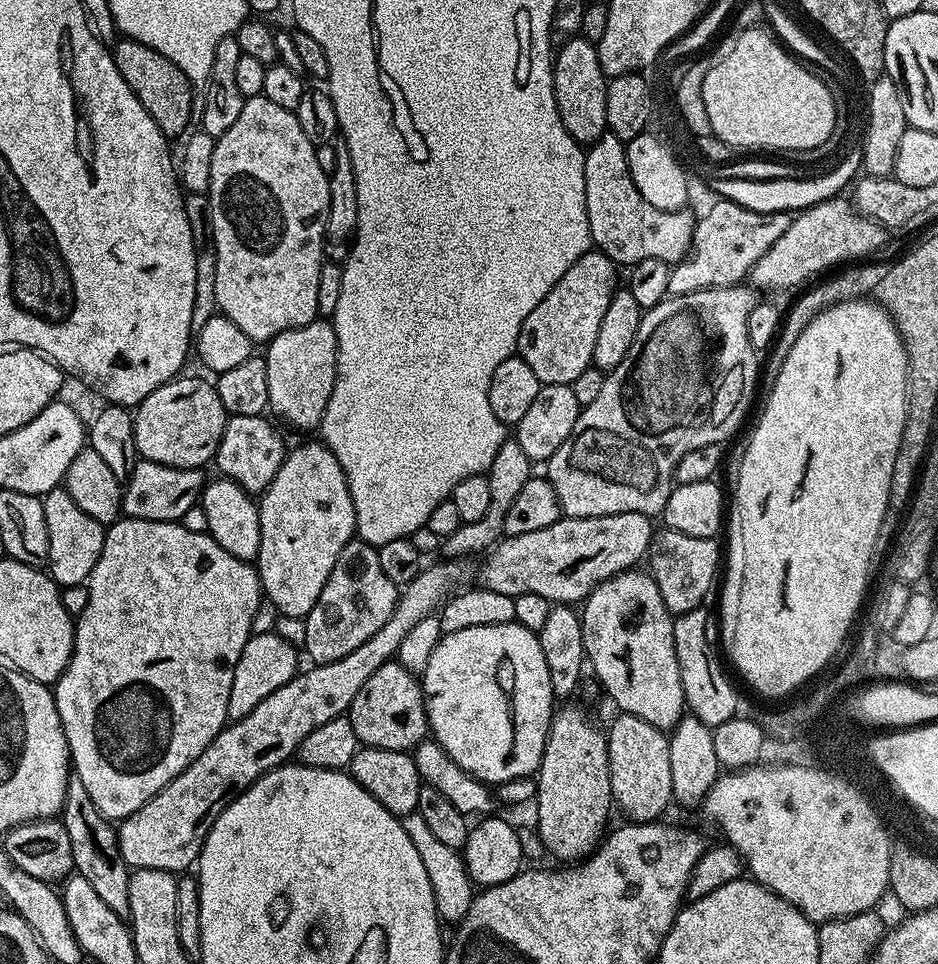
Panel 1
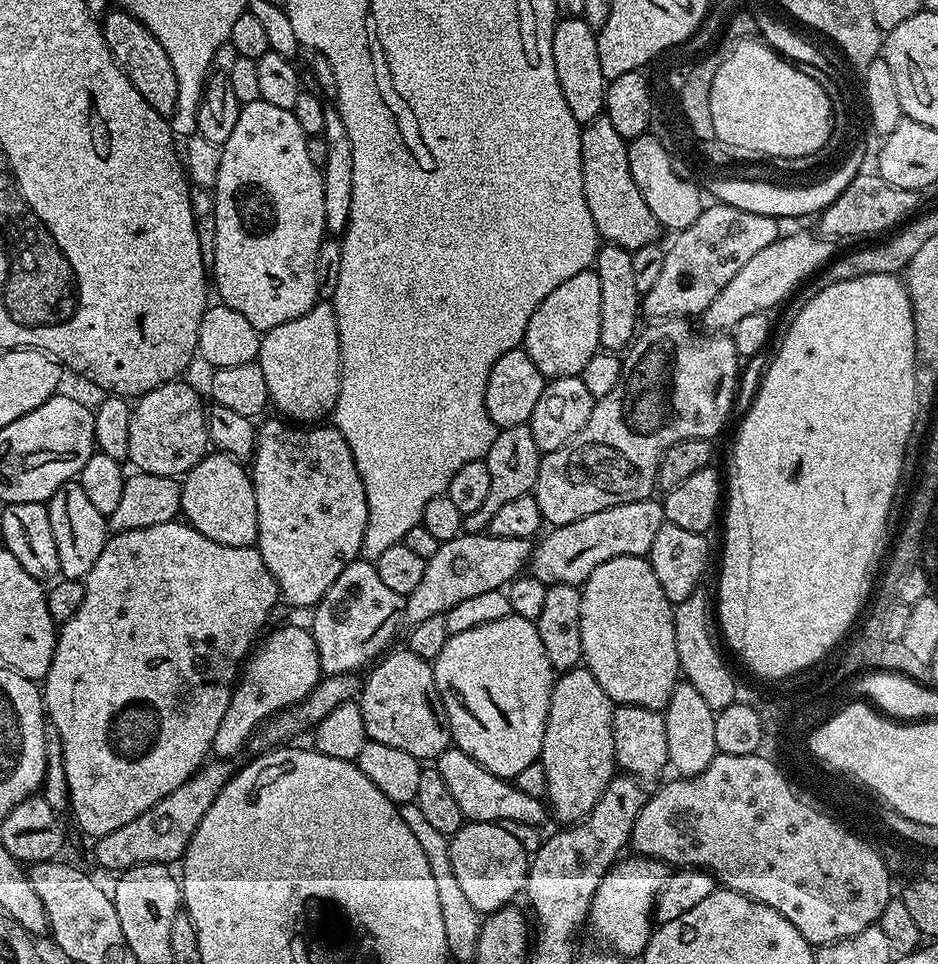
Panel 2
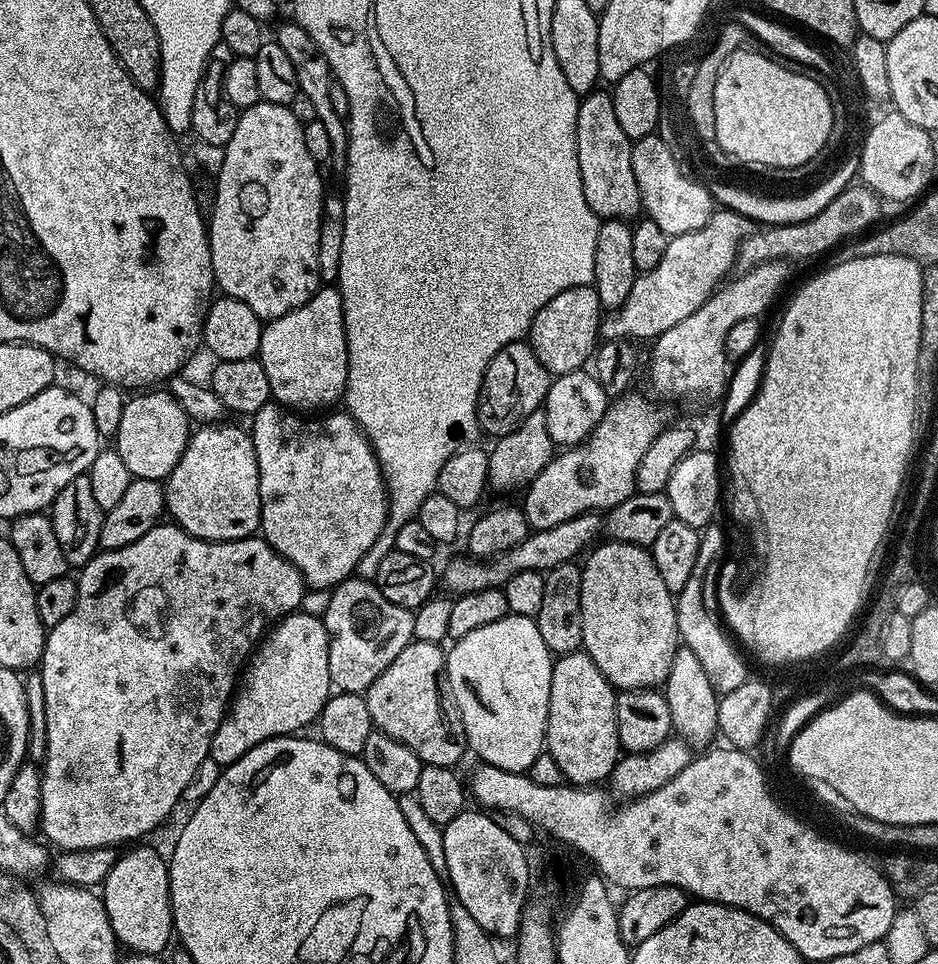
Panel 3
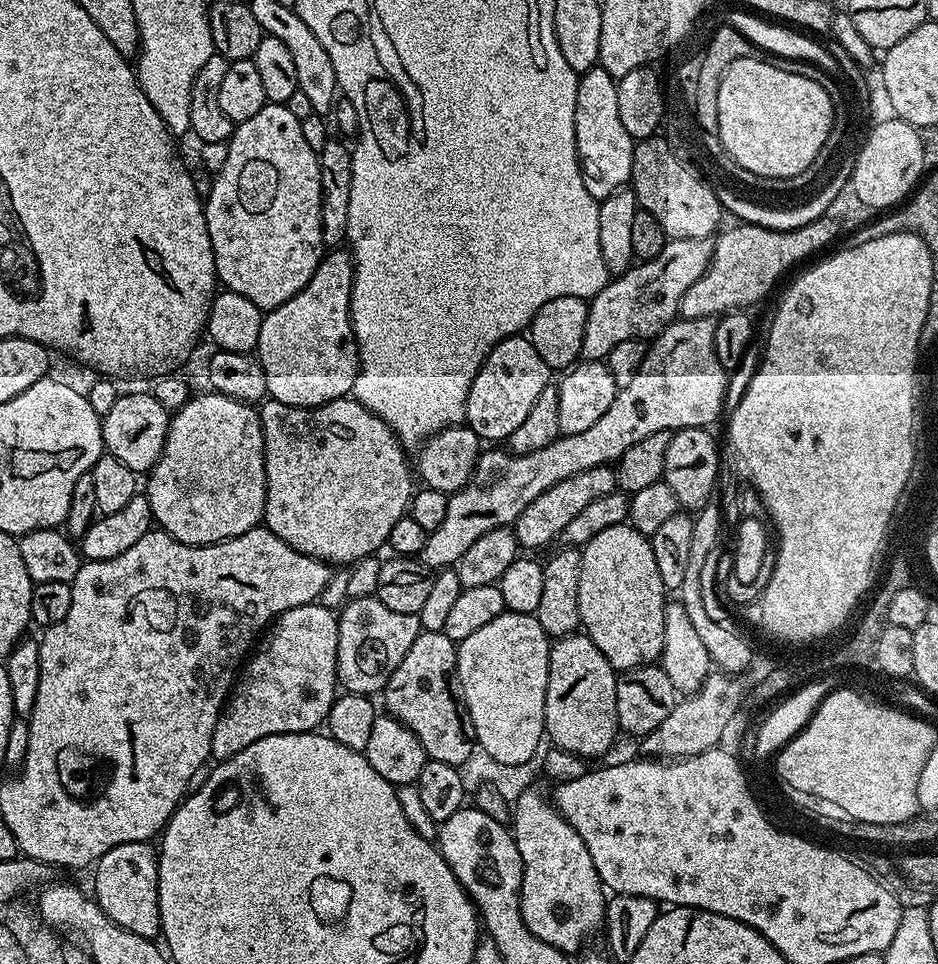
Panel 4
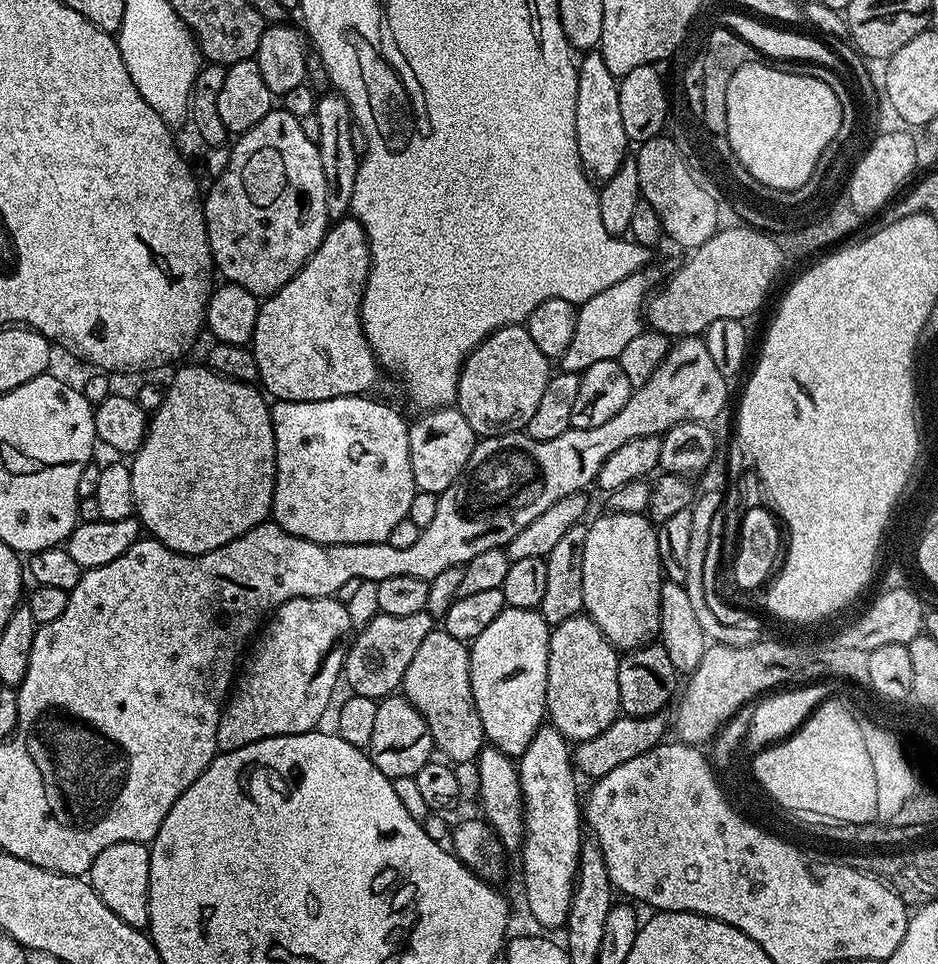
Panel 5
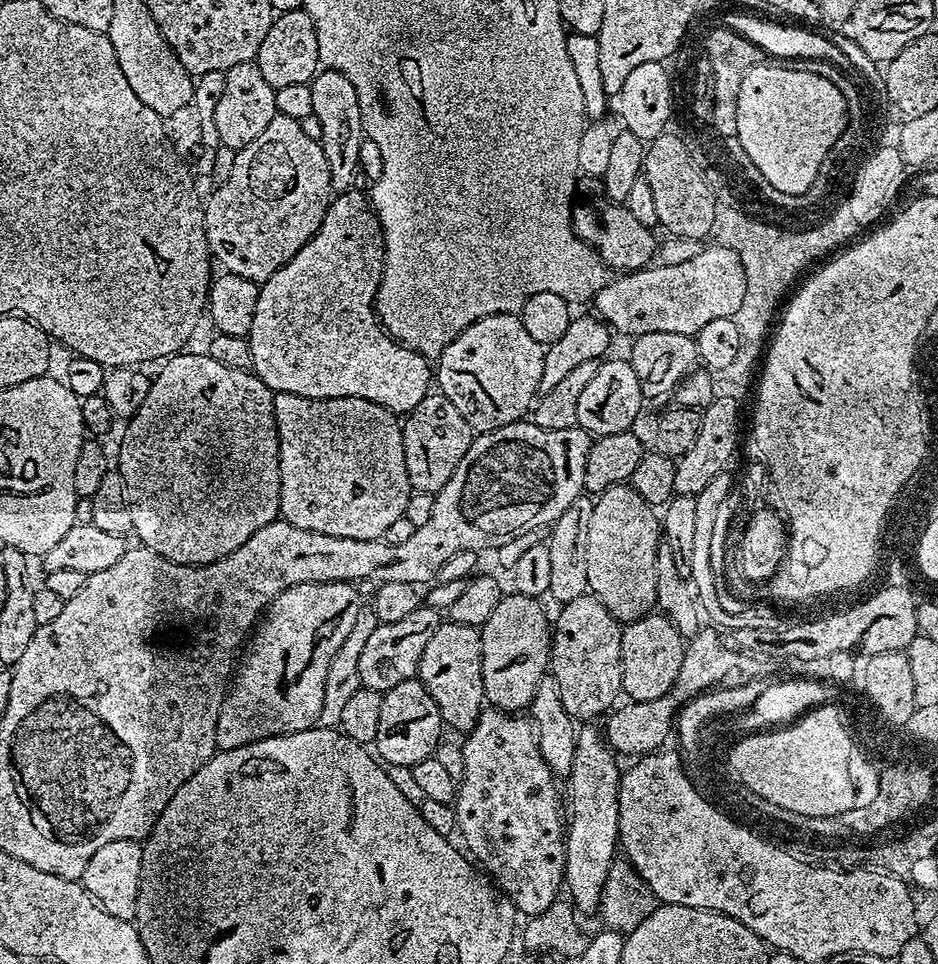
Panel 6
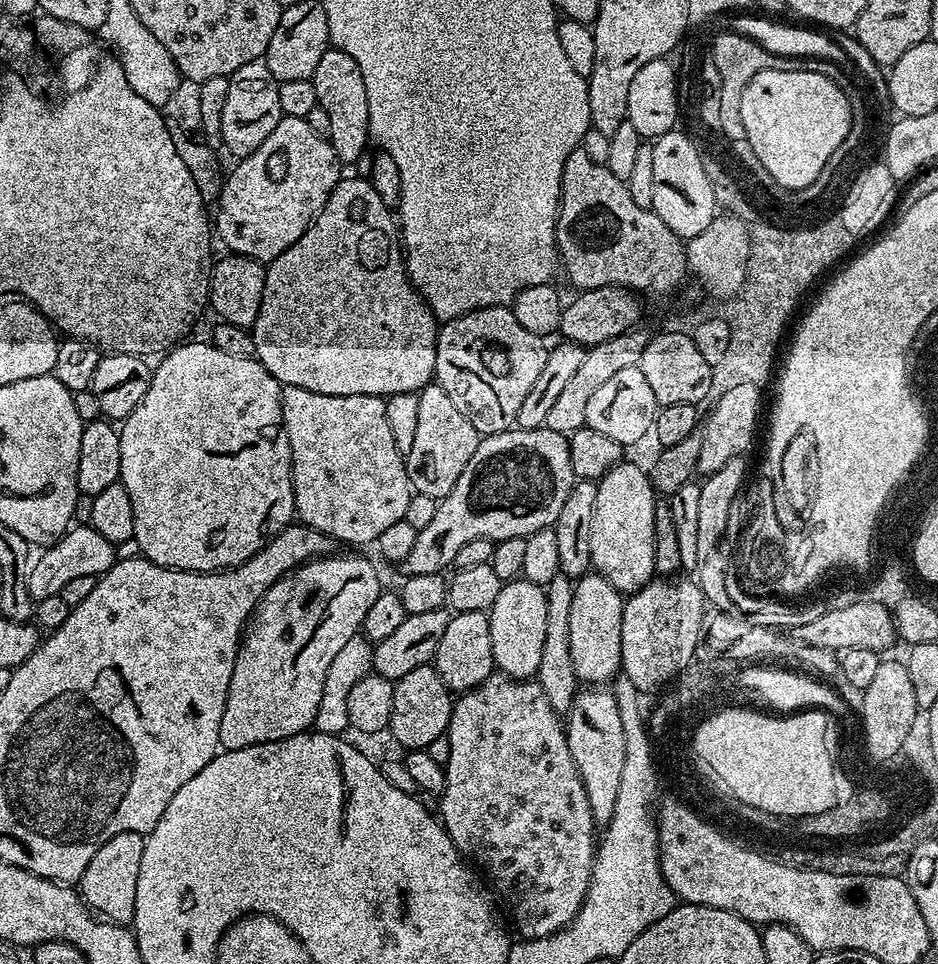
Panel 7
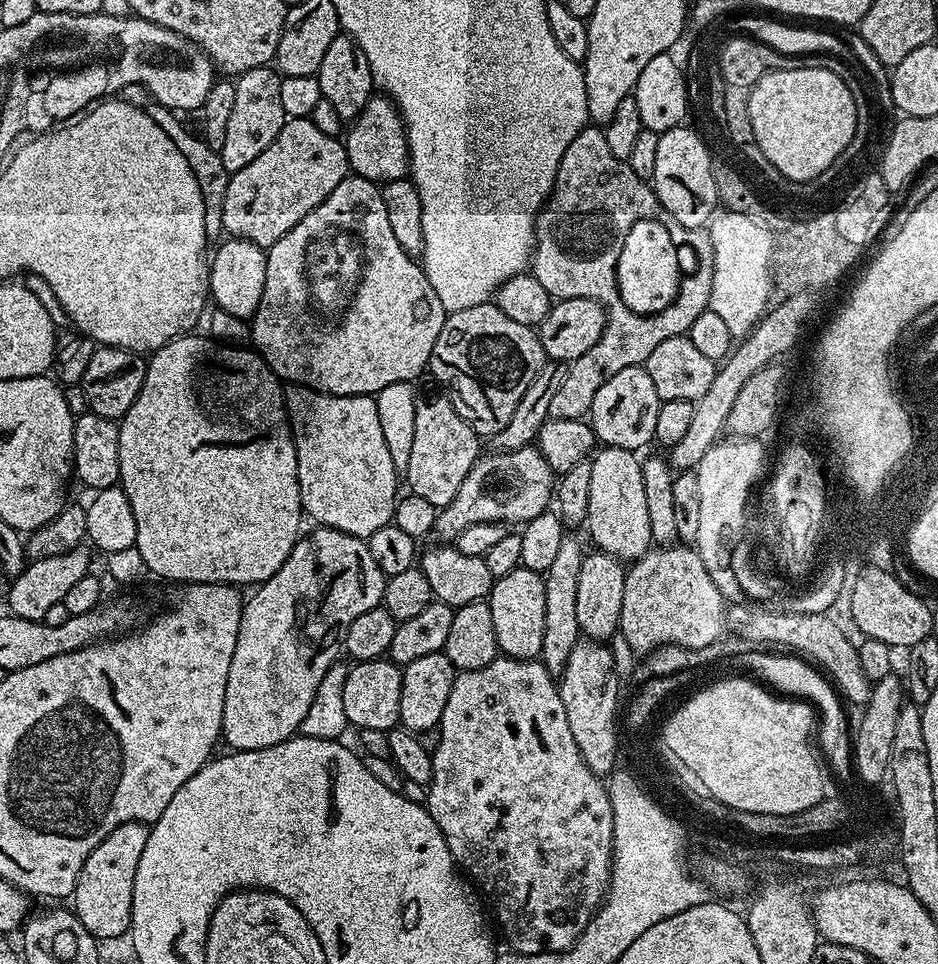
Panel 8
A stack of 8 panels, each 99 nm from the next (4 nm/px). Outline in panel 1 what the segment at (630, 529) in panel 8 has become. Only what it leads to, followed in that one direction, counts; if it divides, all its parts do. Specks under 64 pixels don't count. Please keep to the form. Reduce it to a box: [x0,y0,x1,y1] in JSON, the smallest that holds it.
[580,570,686,730]

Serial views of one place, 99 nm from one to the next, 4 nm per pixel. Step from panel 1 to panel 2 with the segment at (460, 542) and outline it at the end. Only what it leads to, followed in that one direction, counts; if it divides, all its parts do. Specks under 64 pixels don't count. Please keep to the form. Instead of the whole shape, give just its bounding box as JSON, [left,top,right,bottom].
[464,424,541,533]

